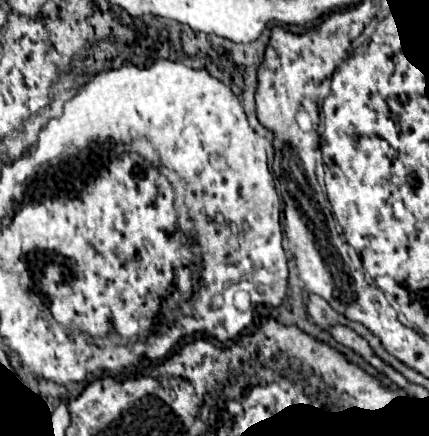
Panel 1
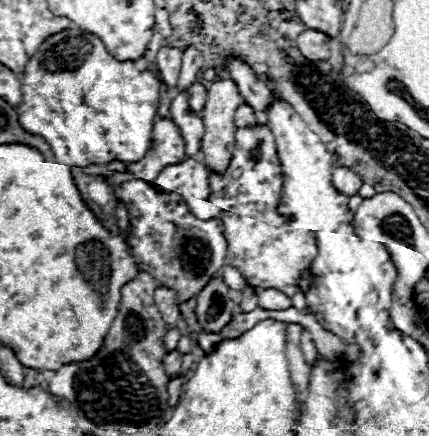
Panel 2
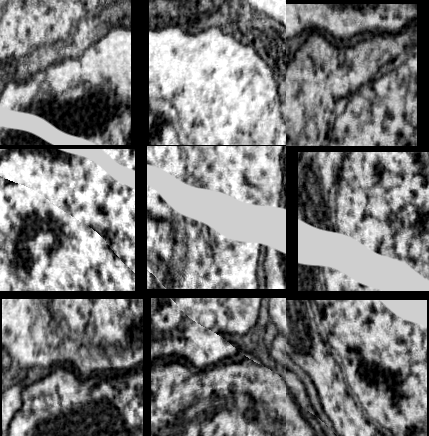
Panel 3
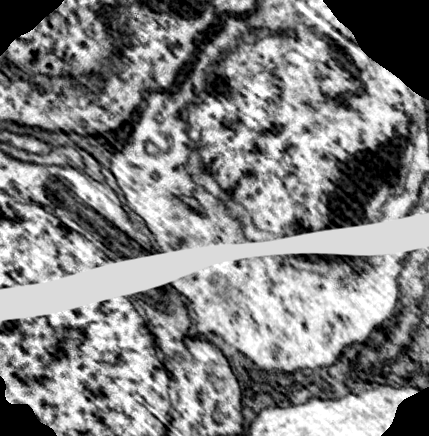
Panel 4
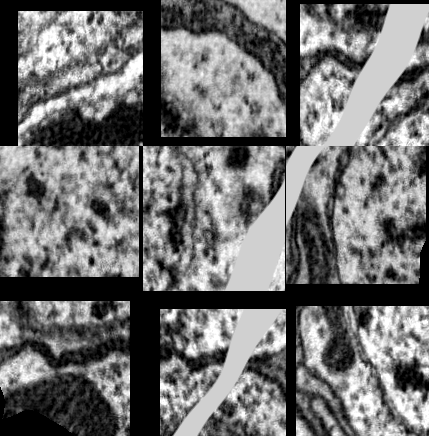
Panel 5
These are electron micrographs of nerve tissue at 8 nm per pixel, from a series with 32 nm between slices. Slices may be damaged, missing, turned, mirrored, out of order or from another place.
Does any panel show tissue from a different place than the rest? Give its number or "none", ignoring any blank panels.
2

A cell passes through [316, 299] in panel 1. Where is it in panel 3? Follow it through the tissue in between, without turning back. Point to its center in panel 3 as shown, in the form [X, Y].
[285, 355]

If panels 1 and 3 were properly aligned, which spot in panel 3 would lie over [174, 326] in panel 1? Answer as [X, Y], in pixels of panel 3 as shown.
[156, 339]

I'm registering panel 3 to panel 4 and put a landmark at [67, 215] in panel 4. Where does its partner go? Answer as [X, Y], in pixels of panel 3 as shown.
[311, 320]

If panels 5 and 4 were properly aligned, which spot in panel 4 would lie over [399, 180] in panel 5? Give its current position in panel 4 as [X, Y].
[104, 373]

